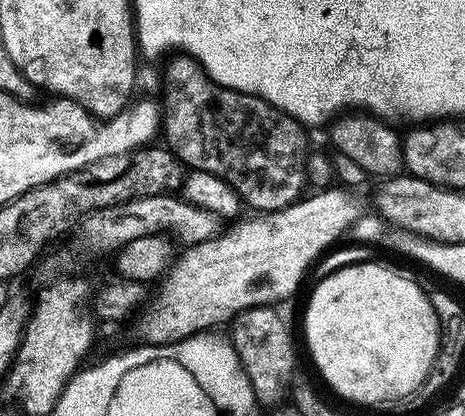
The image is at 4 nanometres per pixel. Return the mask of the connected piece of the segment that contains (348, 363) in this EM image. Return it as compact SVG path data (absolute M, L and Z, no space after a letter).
M377 262L352 264L346 268L339 269L330 274L324 280L316 280L316 289L312 292L312 297L308 300L308 309L304 312L304 336L308 339L308 348L313 357L320 359L320 365L315 369L324 368L328 371L329 378L334 378L338 386L342 386L343 392L358 394L358 398L363 400L384 400L390 394L408 392L410 386L422 386L424 380L434 366L435 358L441 348L440 320L434 306L429 300L429 293L420 289L408 276L403 276L400 272L395 272L392 268L387 268L384 264Z

